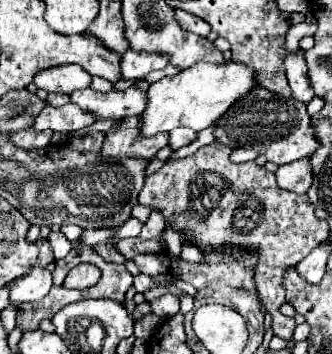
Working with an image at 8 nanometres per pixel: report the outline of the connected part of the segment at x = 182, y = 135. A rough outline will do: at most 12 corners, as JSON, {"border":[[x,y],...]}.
{"border":[[192,128],[170,132],[168,146],[172,150],[190,144],[196,138]]}

